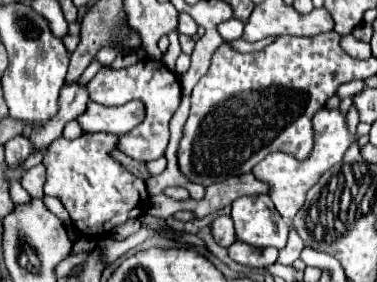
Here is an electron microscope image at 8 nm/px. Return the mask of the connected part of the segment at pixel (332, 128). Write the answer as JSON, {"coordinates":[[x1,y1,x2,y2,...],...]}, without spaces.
{"coordinates":[[318,110,312,118,312,126,314,126,314,148,312,148,312,156,308,156,306,160,296,160,290,154,268,154,260,164,256,164,252,168,252,174,270,186,270,198,276,206,276,210,282,214,282,218,290,224,294,214,302,208,304,200,306,200,306,192,320,180,320,176,330,170,338,160,342,160,344,152,348,150,350,142,354,140,354,136,350,136,350,132,346,130,346,116,340,110]]}

